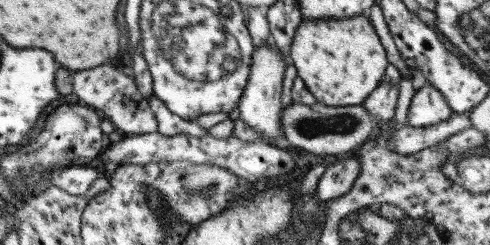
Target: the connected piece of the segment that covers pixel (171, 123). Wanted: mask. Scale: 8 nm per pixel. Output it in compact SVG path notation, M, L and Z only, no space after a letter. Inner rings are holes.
M150 95L147 98L147 105L151 109L157 122L157 131L161 135L173 136L175 134L185 134L189 136L201 137L207 133L203 127L190 120L181 119L178 115L171 113L162 101Z

